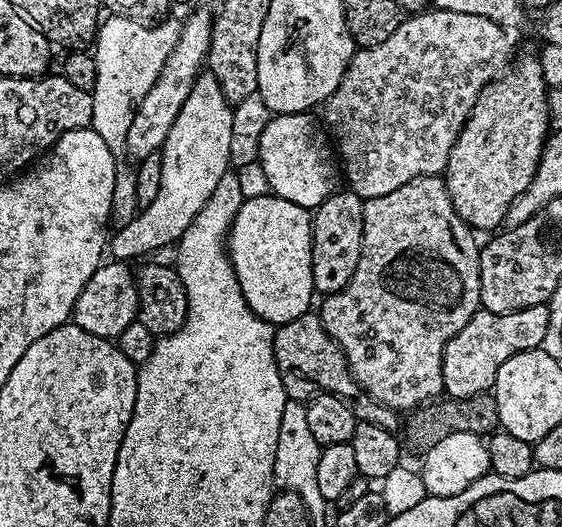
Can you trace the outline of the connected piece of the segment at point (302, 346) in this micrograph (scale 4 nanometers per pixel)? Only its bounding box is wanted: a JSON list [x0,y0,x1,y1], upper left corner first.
[274,313,399,430]

